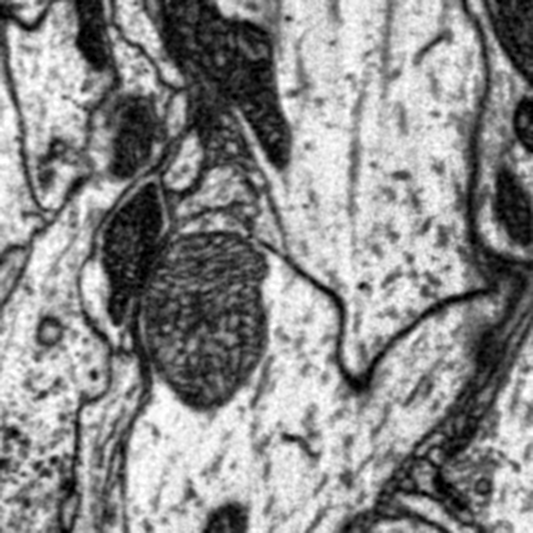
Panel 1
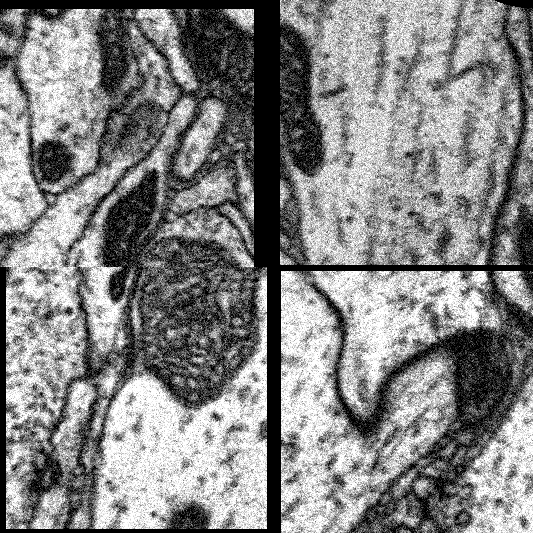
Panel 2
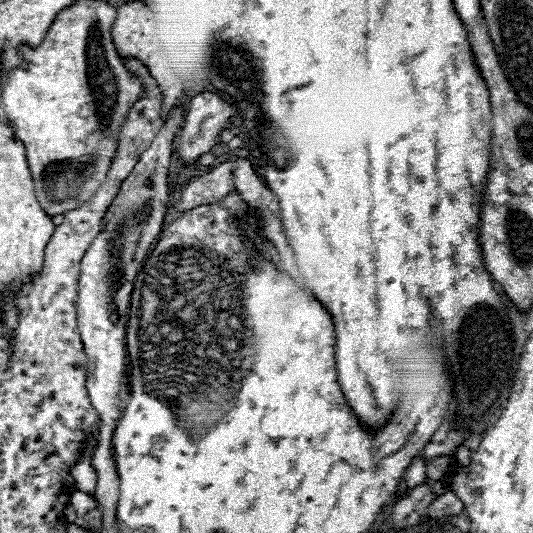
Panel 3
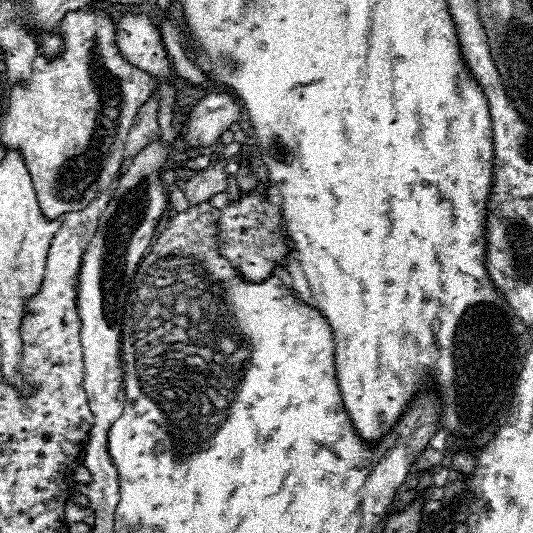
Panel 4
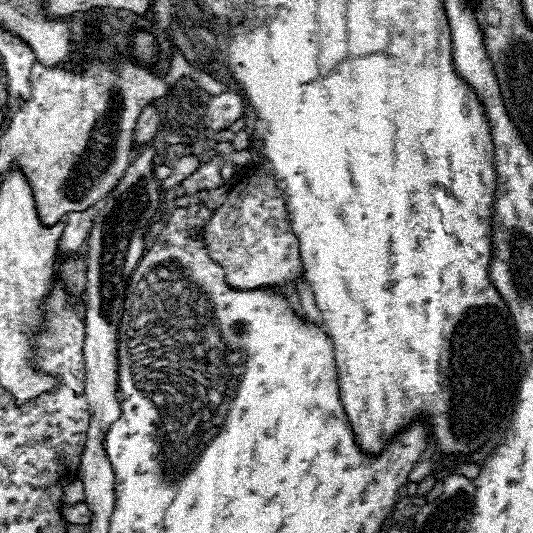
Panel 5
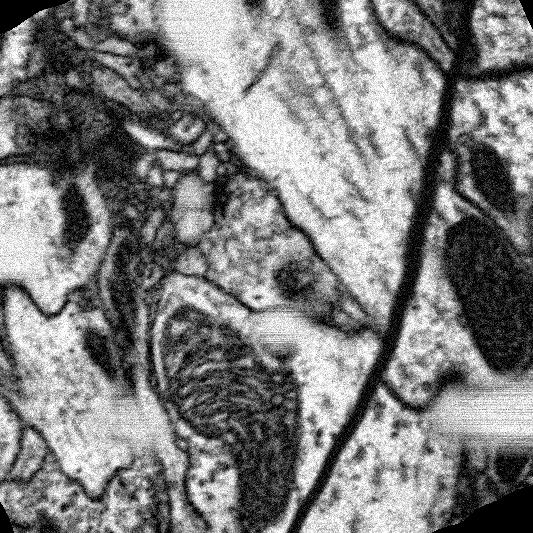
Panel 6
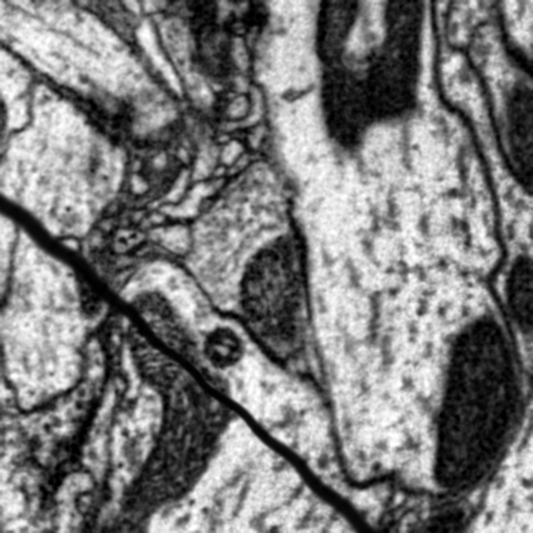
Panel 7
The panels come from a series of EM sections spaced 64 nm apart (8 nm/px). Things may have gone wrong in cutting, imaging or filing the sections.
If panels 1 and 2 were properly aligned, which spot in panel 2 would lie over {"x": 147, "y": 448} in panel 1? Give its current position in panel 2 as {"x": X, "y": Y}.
{"x": 129, "y": 426}

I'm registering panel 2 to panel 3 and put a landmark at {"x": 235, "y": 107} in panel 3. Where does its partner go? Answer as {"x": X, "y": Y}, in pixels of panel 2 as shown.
{"x": 243, "y": 113}

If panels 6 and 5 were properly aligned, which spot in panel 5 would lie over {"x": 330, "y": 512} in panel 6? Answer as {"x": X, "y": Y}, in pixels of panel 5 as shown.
{"x": 251, "y": 529}

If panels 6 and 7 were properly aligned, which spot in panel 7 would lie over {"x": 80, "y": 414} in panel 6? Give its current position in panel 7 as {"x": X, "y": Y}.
{"x": 44, "y": 319}

